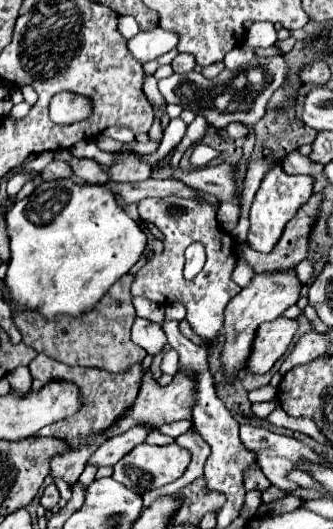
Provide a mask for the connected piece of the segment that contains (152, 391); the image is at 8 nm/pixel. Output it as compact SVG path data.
M144 372L144 380L142 380L142 386L140 386L140 392L136 396L136 400L132 402L132 406L106 430L102 430L100 434L92 434L92 436L80 436L80 444L86 444L86 442L96 442L96 444L102 444L106 442L108 438L112 436L118 436L118 434L124 434L126 430L134 428L134 426L148 426L152 430L160 428L162 424L168 424L168 422L174 422L174 420L182 420L182 418L190 418L188 410L192 408L192 386L188 386L188 378L184 378L184 374L176 374L174 376L174 382L168 384L168 386L160 386L154 378L152 378L152 372Z

